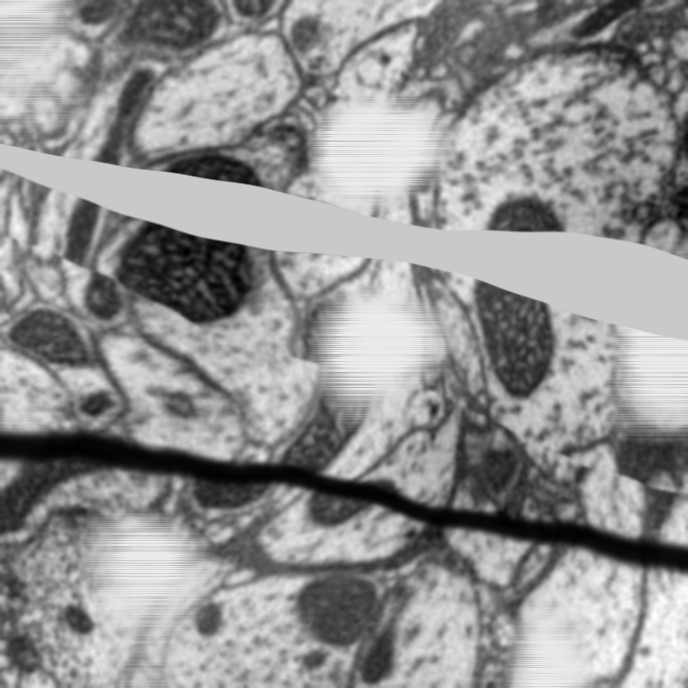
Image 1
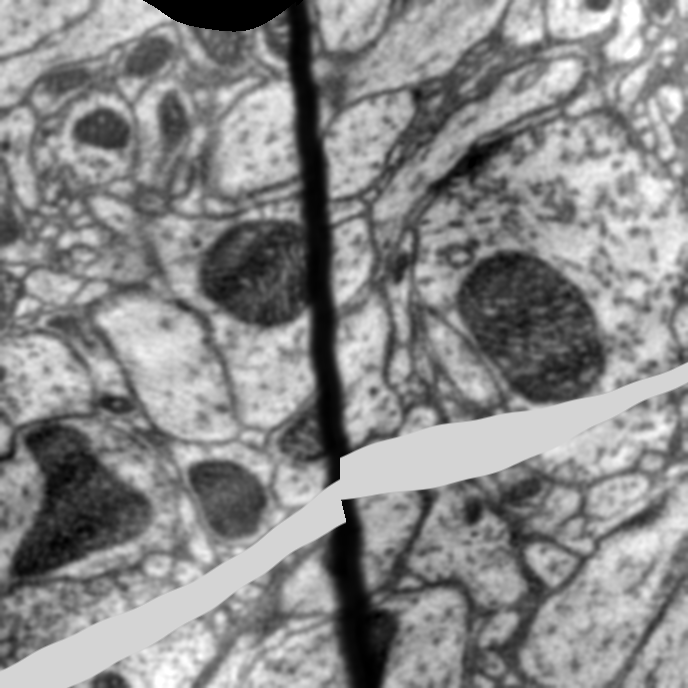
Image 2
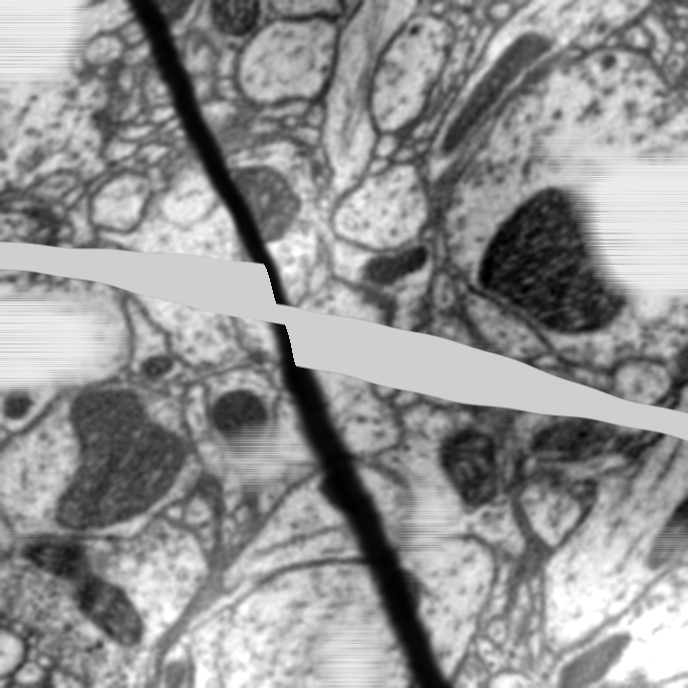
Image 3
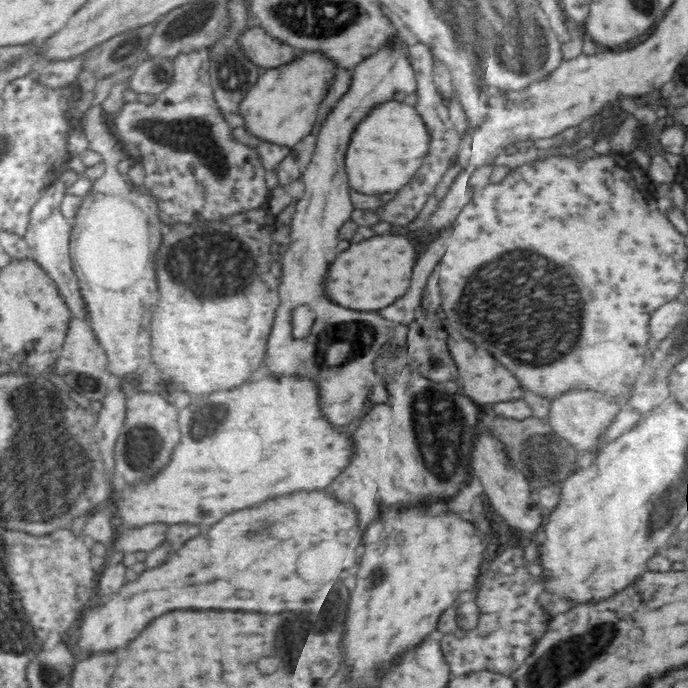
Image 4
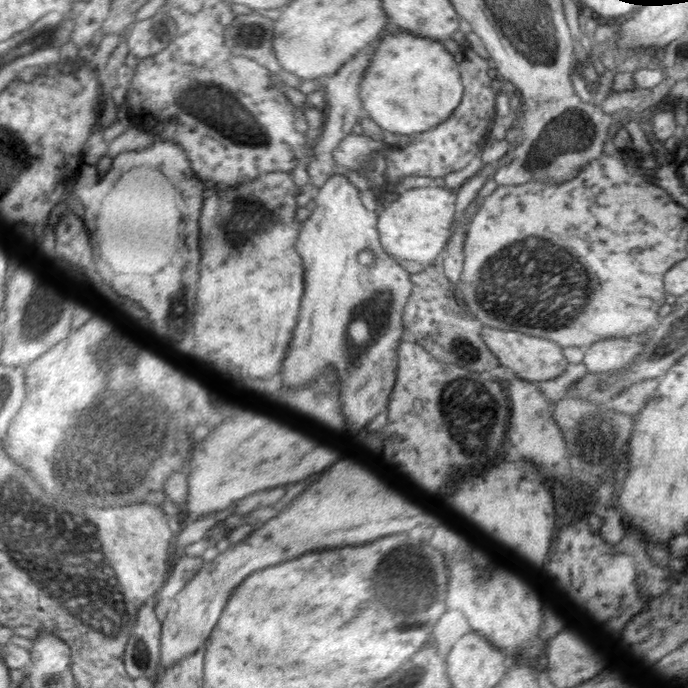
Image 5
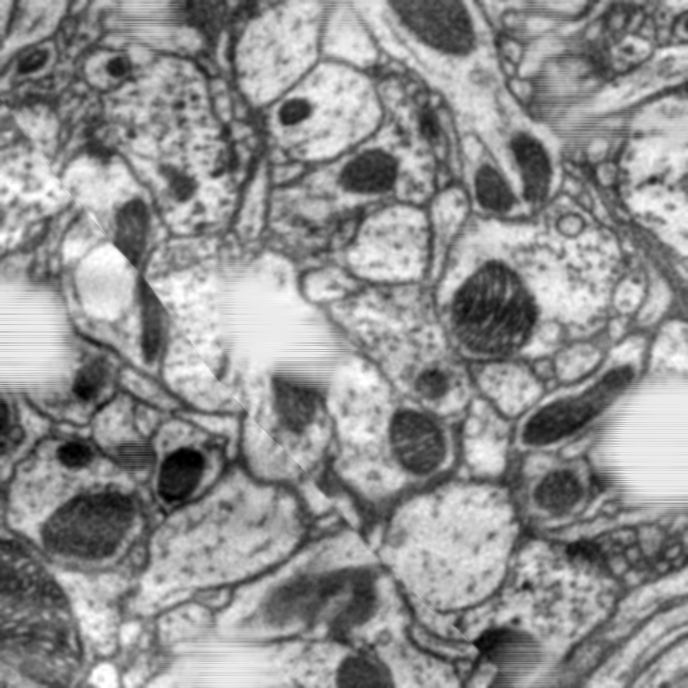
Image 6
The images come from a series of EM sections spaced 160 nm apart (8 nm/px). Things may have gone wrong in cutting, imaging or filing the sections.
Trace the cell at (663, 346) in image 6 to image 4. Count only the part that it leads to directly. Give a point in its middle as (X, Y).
(613, 515)

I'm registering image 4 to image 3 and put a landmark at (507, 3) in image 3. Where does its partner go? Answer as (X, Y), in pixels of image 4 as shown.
(503, 73)

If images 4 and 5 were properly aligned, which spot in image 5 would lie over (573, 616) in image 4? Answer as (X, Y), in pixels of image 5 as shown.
(627, 622)

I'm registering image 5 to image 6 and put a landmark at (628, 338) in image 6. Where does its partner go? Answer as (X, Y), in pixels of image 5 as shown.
(672, 315)

